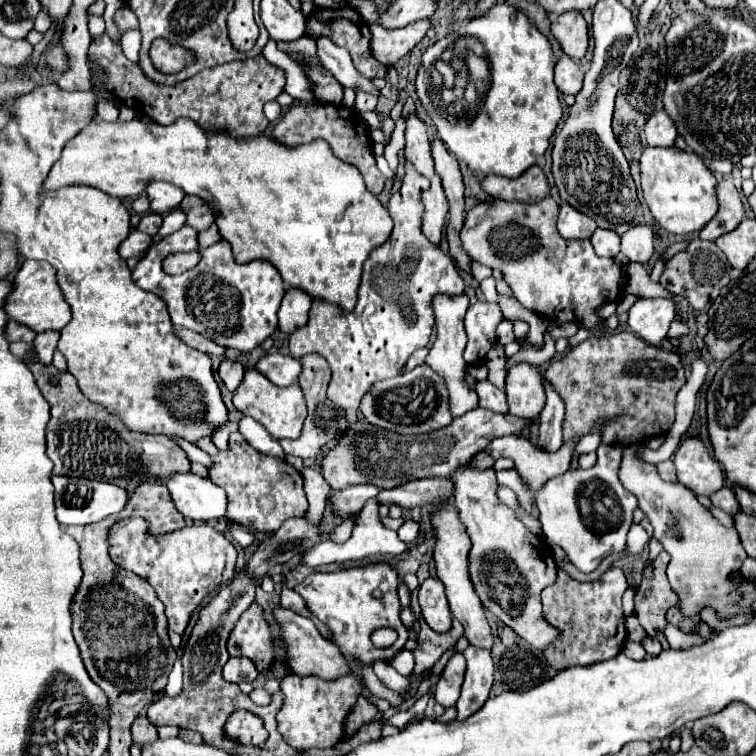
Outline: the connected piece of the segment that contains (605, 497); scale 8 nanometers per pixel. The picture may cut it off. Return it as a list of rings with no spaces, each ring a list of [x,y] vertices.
[[[600,445],[598,447],[598,463],[592,469],[576,469],[576,471],[566,471],[554,479],[550,479],[550,483],[546,483],[546,487],[542,491],[538,491],[536,495],[536,507],[540,511],[540,523],[542,523],[542,531],[544,537],[562,547],[566,551],[566,559],[582,573],[592,573],[602,559],[606,559],[608,555],[620,553],[626,545],[626,533],[632,525],[632,513],[638,507],[636,497],[632,493],[628,493],[620,479],[618,479],[618,469],[620,469],[620,459],[622,459],[622,449],[614,447],[614,445]]]

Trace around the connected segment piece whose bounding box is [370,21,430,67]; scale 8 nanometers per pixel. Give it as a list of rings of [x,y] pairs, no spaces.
[[[414,21],[408,27],[390,31],[384,27],[374,25],[370,29],[372,39],[370,39],[370,49],[372,55],[386,67],[392,67],[396,61],[400,61],[410,49],[422,41],[426,31],[430,29],[430,21]]]

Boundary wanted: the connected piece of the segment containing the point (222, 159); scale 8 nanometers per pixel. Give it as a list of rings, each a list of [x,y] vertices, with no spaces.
[[[94,119],[94,123],[90,123],[88,127],[84,127],[74,139],[70,139],[62,151],[62,157],[52,165],[50,173],[48,173],[48,179],[44,183],[46,189],[60,189],[60,187],[66,187],[66,185],[74,185],[74,183],[86,183],[86,185],[92,185],[92,187],[98,187],[100,191],[108,193],[108,195],[114,195],[118,199],[124,199],[124,197],[138,197],[140,193],[144,193],[144,189],[148,187],[150,181],[166,181],[166,183],[172,183],[176,187],[180,187],[186,195],[196,195],[200,197],[214,213],[216,213],[216,225],[220,229],[220,235],[222,239],[226,239],[230,245],[232,245],[232,253],[234,253],[234,259],[238,263],[248,263],[248,261],[254,261],[254,259],[264,259],[268,263],[272,263],[286,285],[290,287],[300,287],[304,289],[310,297],[320,297],[324,301],[330,301],[330,303],[338,303],[340,307],[344,307],[344,311],[352,311],[354,303],[356,303],[356,291],[358,291],[358,285],[360,285],[360,275],[362,275],[362,263],[366,261],[366,255],[376,247],[376,245],[382,245],[390,231],[392,231],[392,219],[388,215],[388,211],[384,209],[384,205],[366,189],[364,181],[362,181],[362,175],[360,171],[354,167],[354,165],[348,165],[344,161],[340,161],[332,151],[330,151],[330,145],[324,141],[324,139],[318,139],[318,141],[312,141],[312,143],[306,143],[306,145],[298,145],[298,147],[286,147],[282,143],[276,143],[272,137],[266,137],[266,135],[258,135],[256,139],[236,139],[232,135],[228,135],[226,131],[204,131],[202,127],[198,127],[196,121],[192,119],[176,119],[172,125],[158,125],[158,123],[142,123],[138,119],[134,121],[114,121],[114,123],[106,123],[102,119]]]

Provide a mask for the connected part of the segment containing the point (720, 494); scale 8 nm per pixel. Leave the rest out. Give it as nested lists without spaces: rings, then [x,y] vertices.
[[[722,487],[722,489],[716,491],[710,499],[712,499],[712,505],[714,505],[714,507],[722,509],[724,513],[728,513],[728,515],[732,515],[732,517],[740,511],[736,493],[734,493],[734,489],[730,489],[730,487]]]

